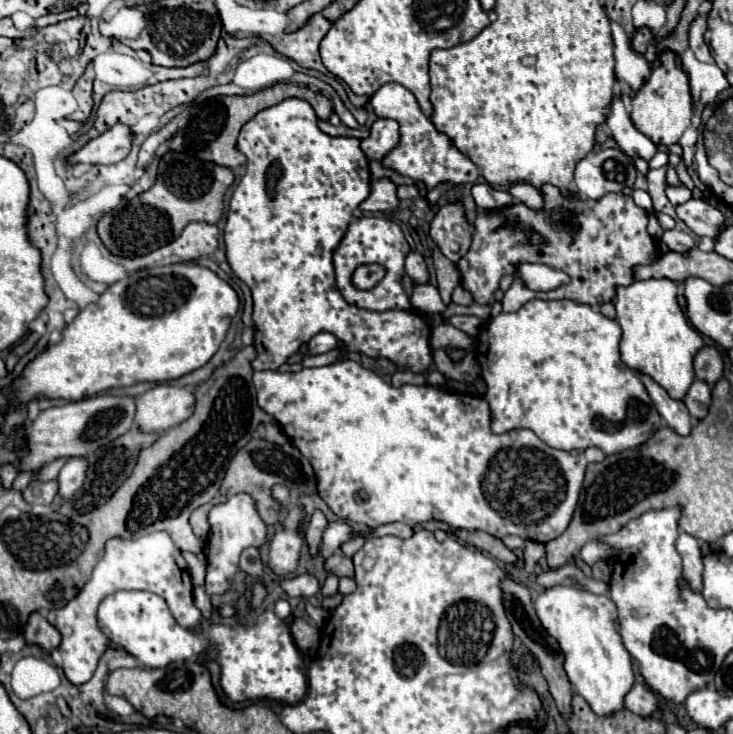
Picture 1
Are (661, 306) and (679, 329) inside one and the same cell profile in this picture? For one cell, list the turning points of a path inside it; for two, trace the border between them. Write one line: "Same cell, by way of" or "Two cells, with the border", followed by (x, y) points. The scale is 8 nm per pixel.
Same cell, by way of (672, 320)

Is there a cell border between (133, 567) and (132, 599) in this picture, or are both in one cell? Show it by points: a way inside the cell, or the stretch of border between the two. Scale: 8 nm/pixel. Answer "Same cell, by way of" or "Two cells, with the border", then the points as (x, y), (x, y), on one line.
Two cells, with the border (111, 645), (111, 642), (98, 626), (97, 609), (100, 602), (106, 596), (118, 590), (147, 590), (159, 594), (168, 603), (171, 615), (180, 626)

